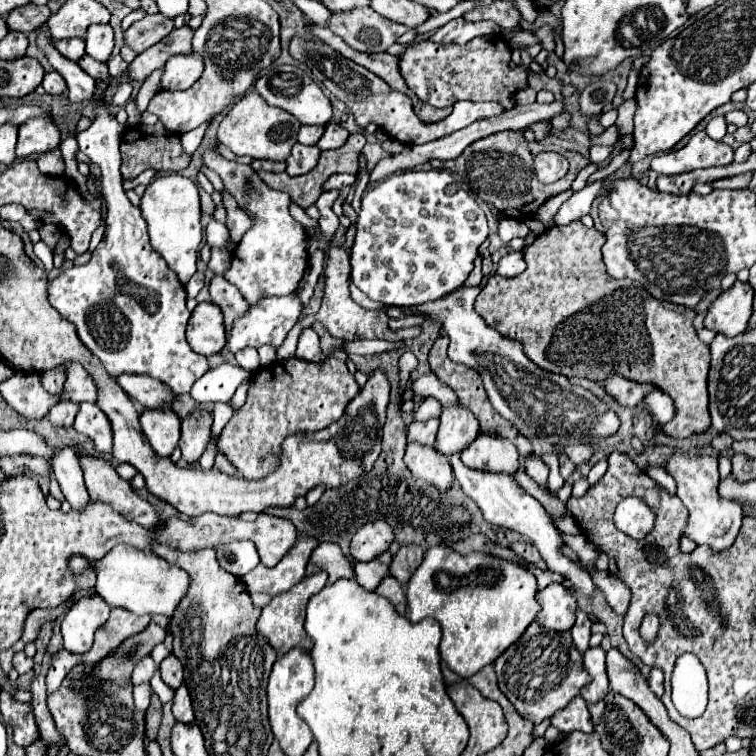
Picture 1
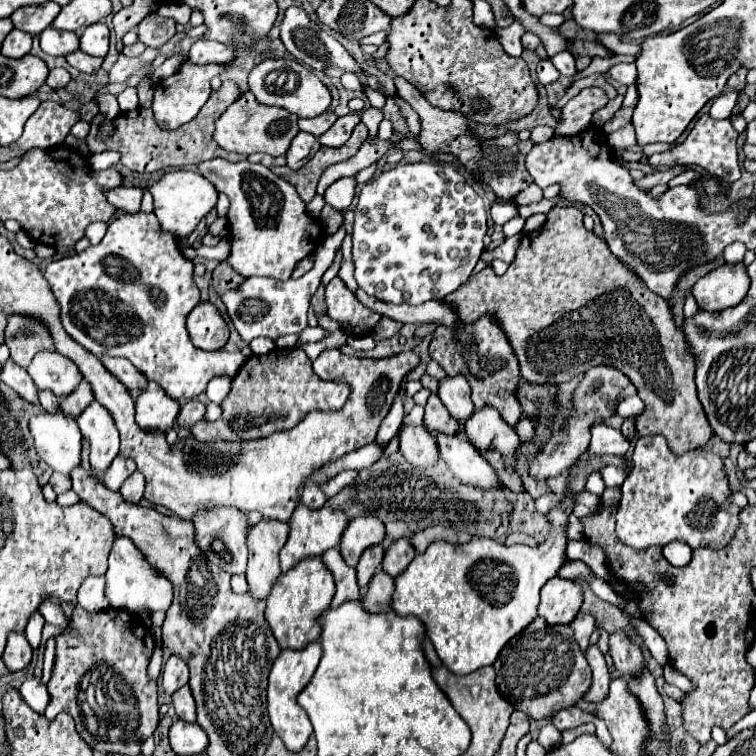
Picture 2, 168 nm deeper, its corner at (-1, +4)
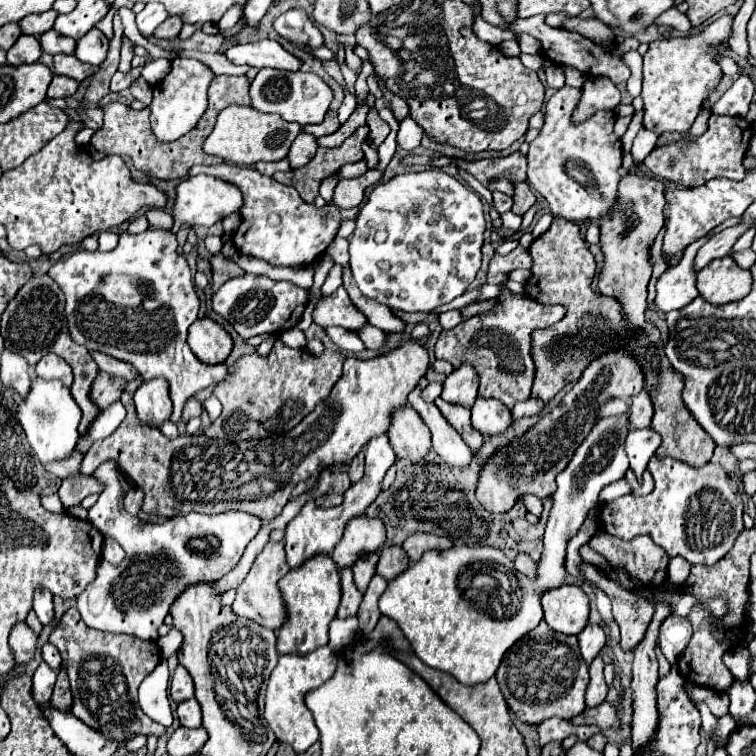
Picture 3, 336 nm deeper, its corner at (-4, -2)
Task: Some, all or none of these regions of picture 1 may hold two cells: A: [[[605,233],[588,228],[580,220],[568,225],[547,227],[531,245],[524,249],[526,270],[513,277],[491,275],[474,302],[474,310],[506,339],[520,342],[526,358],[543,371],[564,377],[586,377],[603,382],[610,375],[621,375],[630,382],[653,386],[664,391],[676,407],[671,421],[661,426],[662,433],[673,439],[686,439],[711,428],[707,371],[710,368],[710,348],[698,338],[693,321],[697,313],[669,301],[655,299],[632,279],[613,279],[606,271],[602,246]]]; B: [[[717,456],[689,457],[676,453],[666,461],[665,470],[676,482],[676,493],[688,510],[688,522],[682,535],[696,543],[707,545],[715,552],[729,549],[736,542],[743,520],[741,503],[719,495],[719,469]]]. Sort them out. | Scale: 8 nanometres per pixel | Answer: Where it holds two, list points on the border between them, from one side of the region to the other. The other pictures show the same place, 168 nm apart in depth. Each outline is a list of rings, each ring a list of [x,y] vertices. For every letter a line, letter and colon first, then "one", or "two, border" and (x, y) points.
A: one
B: one

